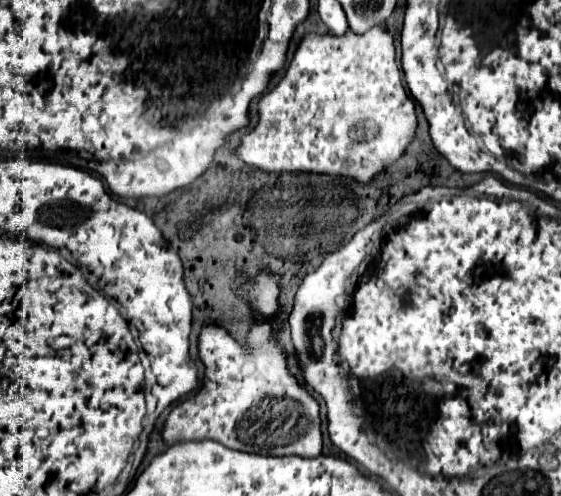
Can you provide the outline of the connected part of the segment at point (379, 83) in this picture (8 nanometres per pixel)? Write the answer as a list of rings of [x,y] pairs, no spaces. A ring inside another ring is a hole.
[[[376,24],[364,34],[354,34],[352,28],[348,28],[342,36],[336,36],[330,30],[324,34],[306,32],[278,86],[260,96],[257,103],[258,124],[240,138],[240,146],[234,150],[234,156],[238,156],[238,160],[244,164],[268,174],[318,172],[368,184],[384,170],[394,166],[406,154],[416,136],[418,120],[414,101],[406,94],[400,80],[394,38],[384,24]],[[304,80],[310,80],[308,94],[306,84],[300,84]]]

